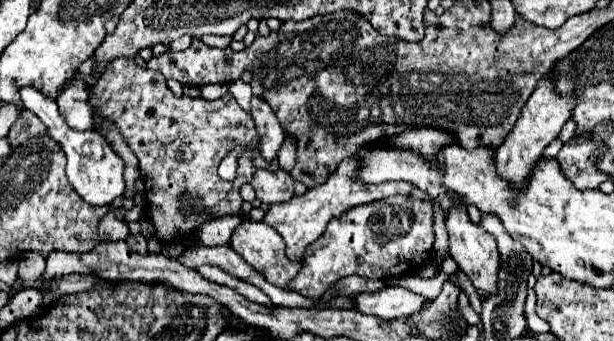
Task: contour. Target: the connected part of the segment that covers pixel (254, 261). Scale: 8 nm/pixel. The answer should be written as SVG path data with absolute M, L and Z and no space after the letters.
M244 219L244 223L240 223L230 239L230 247L246 261L250 263L258 273L262 273L266 277L268 283L280 287L280 289L288 289L288 283L298 275L300 271L300 263L294 263L288 259L286 255L286 243L282 239L280 233L276 233L274 227L266 225L264 221L250 221Z

